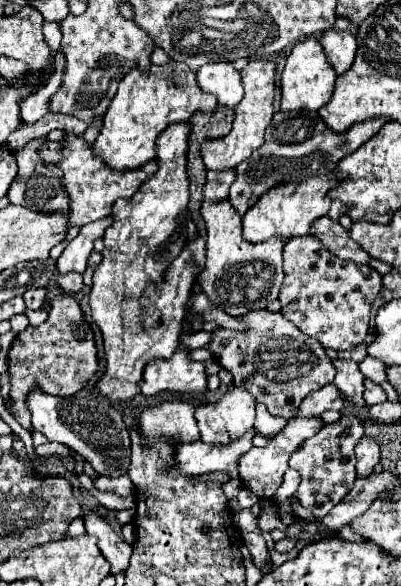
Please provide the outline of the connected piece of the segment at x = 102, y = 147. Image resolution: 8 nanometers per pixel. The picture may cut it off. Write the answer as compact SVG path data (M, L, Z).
M170 61L166 65L152 65L146 73L134 67L120 81L118 93L104 115L104 127L94 141L94 153L102 155L112 169L138 169L156 157L156 137L170 123L188 121L198 109L214 111L216 105L216 97L196 85L196 73L184 63Z

